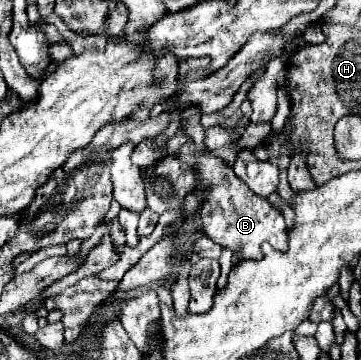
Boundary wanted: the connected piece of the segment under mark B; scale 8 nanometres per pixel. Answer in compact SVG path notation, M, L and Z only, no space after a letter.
M187 107L183 109L183 131L191 139L199 151L195 157L195 169L199 177L199 187L203 191L203 203L201 203L201 221L203 231L221 247L229 247L233 253L239 253L241 259L259 259L261 243L269 241L275 249L285 251L287 249L287 225L283 219L283 213L275 209L269 199L253 193L231 169L227 161L221 157L215 157L211 153L205 153L205 127L201 125L203 111L199 107Z

